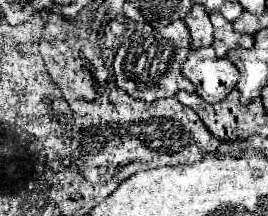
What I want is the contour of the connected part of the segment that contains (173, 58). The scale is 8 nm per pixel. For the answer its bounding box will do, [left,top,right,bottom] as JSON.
[113,20,195,102]

